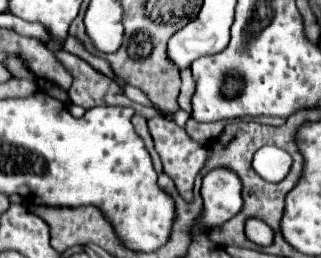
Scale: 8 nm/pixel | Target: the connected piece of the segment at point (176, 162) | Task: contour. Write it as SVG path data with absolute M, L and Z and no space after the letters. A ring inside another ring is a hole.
M165 116L151 118L149 120L149 132L151 132L153 140L155 140L155 150L159 152L161 160L163 160L163 172L173 178L181 198L187 200L187 202L193 202L193 182L195 182L197 172L203 168L203 164L207 160L207 154L209 154L207 146L193 142L185 134L183 128L179 128L171 118L165 118Z

